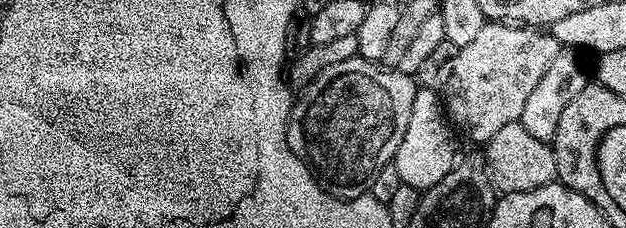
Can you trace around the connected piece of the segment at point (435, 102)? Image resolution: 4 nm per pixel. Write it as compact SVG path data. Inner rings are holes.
M416 88L413 111L409 111L409 127L405 127L401 147L397 147L393 162L404 185L426 191L441 183L445 175L449 175L449 171L457 163L455 137L451 134L451 129L453 130L453 125L445 112L444 98L434 89Z

